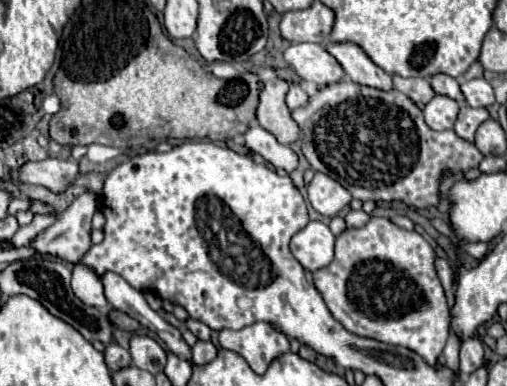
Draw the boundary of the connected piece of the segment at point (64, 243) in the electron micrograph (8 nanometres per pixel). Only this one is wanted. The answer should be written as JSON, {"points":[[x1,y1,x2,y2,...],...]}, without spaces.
{"points":[[84,191,74,203,56,219,52,227,32,239,32,247,40,253,50,253,68,263,78,263,90,249,92,215,98,209,98,195]]}

